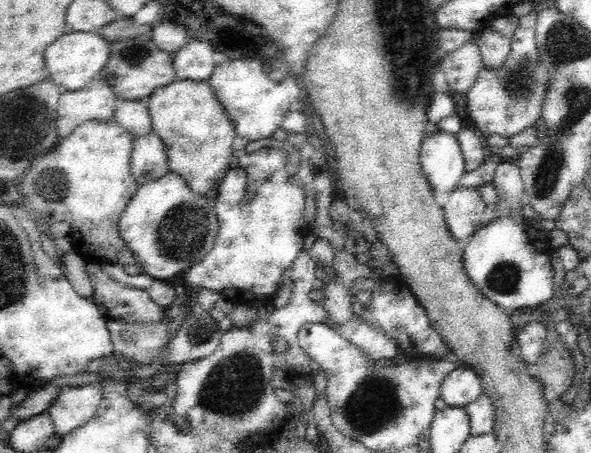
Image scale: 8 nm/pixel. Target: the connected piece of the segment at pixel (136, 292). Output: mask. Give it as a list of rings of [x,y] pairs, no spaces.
[[[96,261],[87,264],[94,264],[94,273],[88,275],[93,289],[90,297],[106,319],[124,318],[132,322],[153,322],[164,315],[167,309],[155,303],[147,290],[124,286],[106,274]]]

